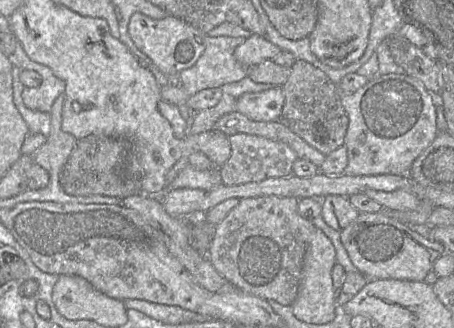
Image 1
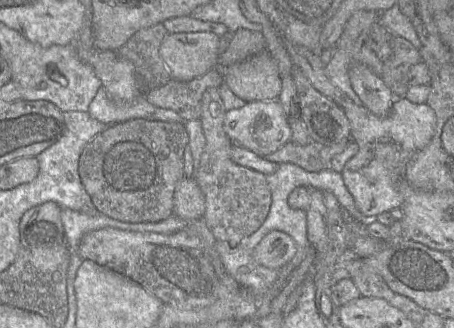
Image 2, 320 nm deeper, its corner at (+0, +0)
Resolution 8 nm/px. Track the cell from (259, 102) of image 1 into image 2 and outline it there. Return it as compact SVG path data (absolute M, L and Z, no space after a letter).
M279 100L246 102L241 108L226 111L224 130L234 144L263 157L277 151L292 138L291 127Z

